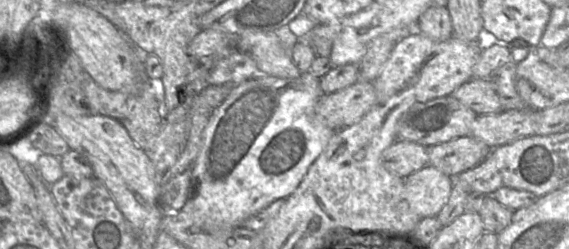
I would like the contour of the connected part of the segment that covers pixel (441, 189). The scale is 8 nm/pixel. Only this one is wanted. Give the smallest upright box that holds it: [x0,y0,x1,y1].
[404,165,454,219]

